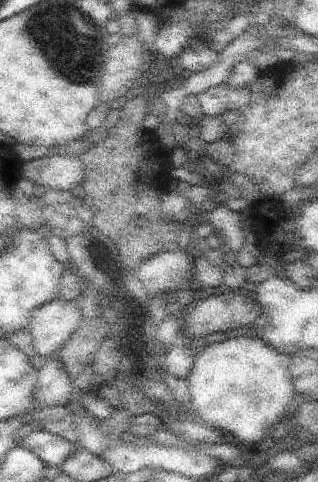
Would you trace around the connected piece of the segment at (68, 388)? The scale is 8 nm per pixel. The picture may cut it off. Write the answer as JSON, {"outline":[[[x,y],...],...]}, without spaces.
{"outline":[[[56,354],[43,359],[43,365],[37,372],[34,400],[41,408],[56,405],[65,406],[69,402],[68,397],[74,389],[73,381],[62,370]]]}

